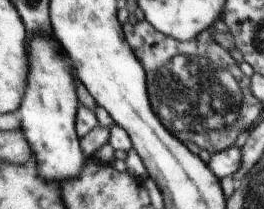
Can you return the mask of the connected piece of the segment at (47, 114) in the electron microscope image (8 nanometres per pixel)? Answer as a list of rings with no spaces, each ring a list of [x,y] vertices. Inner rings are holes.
[[[36,33],[36,35],[32,37],[32,41],[28,43],[27,51],[30,52],[30,54],[28,54],[30,56],[30,78],[27,82],[26,97],[23,98],[22,105],[19,107],[19,111],[20,119],[22,119],[21,129],[24,131],[24,137],[26,137],[28,145],[30,145],[30,149],[32,149],[32,159],[34,159],[36,167],[40,167],[40,175],[44,175],[44,179],[48,179],[48,183],[52,183],[52,181],[60,183],[61,181],[70,181],[70,179],[76,179],[80,173],[84,174],[84,165],[86,165],[88,157],[83,151],[82,142],[77,131],[77,117],[79,115],[80,101],[78,101],[76,92],[76,86],[79,77],[76,76],[75,65],[72,65],[72,67],[74,67],[74,73],[72,73],[72,69],[70,69],[70,63],[68,63],[68,61],[66,61],[66,59],[60,55],[60,47],[56,49],[56,47],[54,47],[54,41],[48,41],[48,35],[44,35],[44,33]]]

